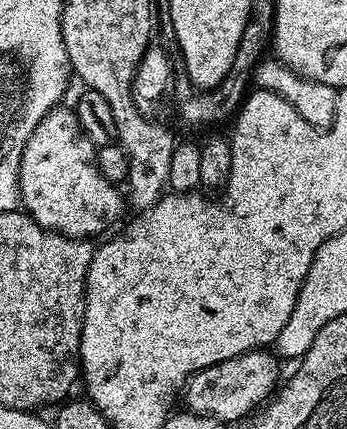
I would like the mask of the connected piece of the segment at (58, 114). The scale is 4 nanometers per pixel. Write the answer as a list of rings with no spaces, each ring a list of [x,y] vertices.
[[[63,108],[50,109],[45,119],[37,123],[33,135],[29,135],[19,168],[19,200],[27,216],[33,218],[42,229],[60,233],[62,237],[95,239],[98,233],[105,232],[122,215],[125,197],[118,184],[103,177],[97,164],[97,146],[80,129],[74,112]]]

